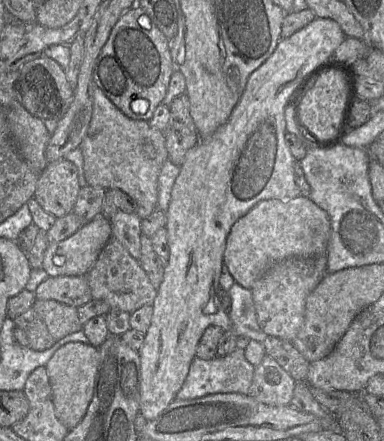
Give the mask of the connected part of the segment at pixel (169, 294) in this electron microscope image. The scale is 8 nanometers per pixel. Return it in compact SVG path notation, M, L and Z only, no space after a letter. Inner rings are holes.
M315 17L290 37L280 39L270 57L250 74L244 92L227 121L211 136L199 139L186 152L165 211L169 258L152 305L151 324L138 351L141 363L140 414L147 421L155 420L175 400L196 357L197 346L206 328L213 325L221 327L225 332L232 329L229 314L221 303L219 279L226 239L233 224L262 200L289 200L303 196L294 179L295 159L285 142L284 111L288 103L294 107L296 96L305 81L333 59L334 51L345 38L346 35L337 22Z

